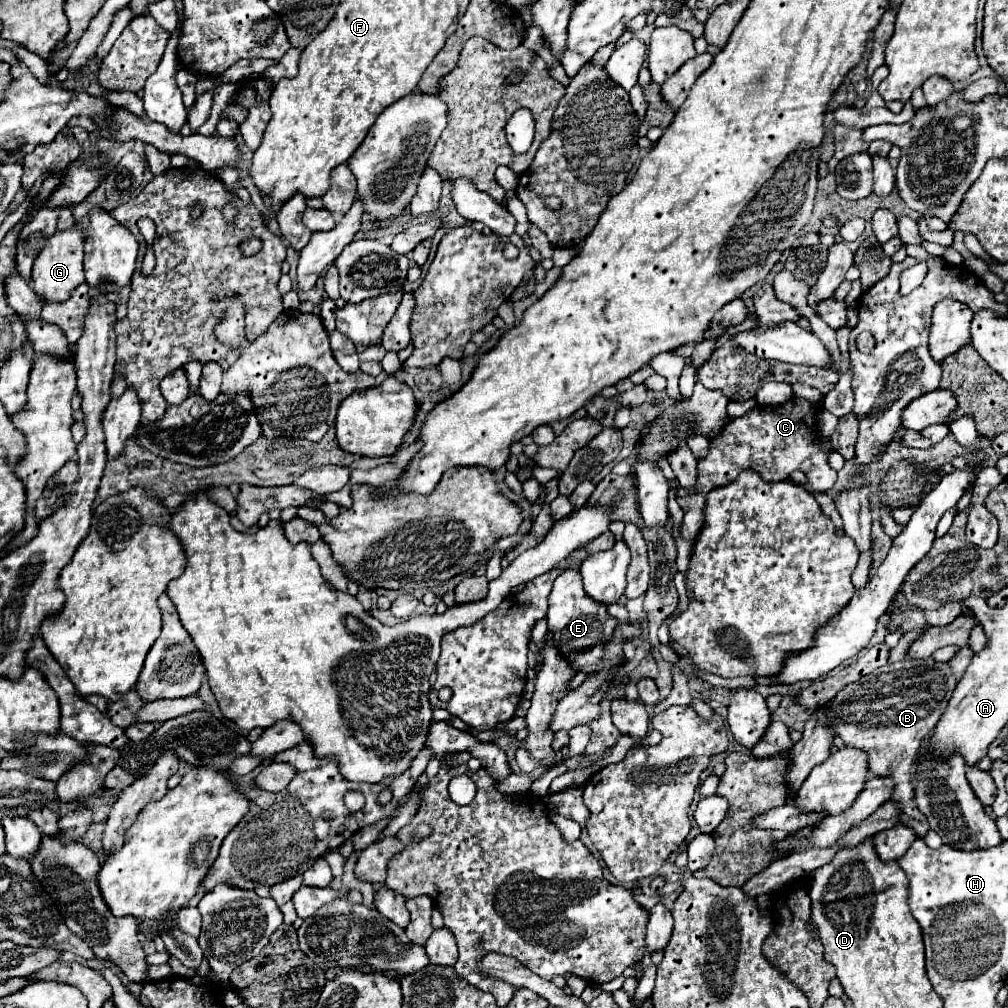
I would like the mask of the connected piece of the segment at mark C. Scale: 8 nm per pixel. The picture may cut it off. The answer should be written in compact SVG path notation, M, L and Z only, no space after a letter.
M787 399L783 405L769 407L757 405L743 417L731 419L727 429L719 433L719 437L711 439L707 457L699 459L697 469L697 487L695 491L677 491L677 501L685 511L681 535L687 541L693 541L703 527L703 501L709 491L715 487L729 485L739 477L743 469L755 469L765 481L781 481L787 479L793 471L801 469L809 477L809 487L813 491L829 491L837 479L837 471L829 467L829 453L831 449L823 443L823 437L817 429L817 411L821 409L819 403L809 403L807 399Z

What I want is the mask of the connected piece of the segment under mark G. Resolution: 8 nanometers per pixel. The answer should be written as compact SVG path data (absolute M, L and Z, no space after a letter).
M73 225L71 229L65 231L57 231L47 245L43 247L43 251L37 255L35 263L33 263L33 291L49 301L65 301L71 291L75 287L79 287L85 281L85 273L83 273L83 241L85 241L85 233L81 225Z

